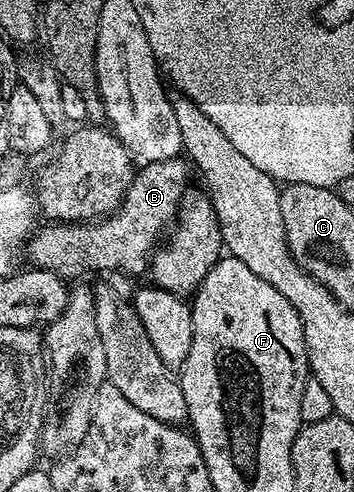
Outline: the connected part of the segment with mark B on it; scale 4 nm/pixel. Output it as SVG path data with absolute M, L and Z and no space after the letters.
M183 157L143 163L136 170L135 180L129 185L121 205L112 215L98 221L55 221L47 225L51 227L40 226L25 248L26 258L31 258L30 266L57 273L67 281L89 270L100 273L123 271L132 277L139 277L142 271L144 274L148 270L157 244L178 216L183 194L189 190L190 183L187 182L191 179L191 171L193 175L192 164Z

